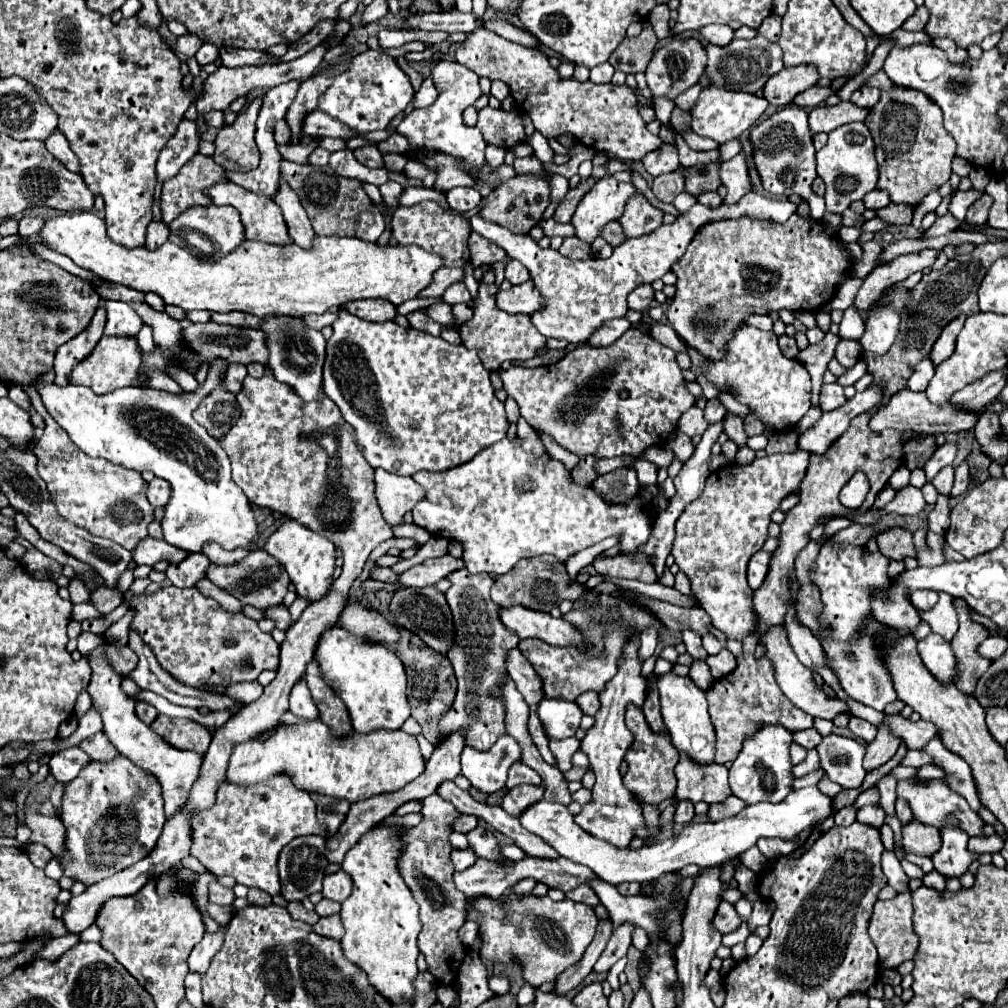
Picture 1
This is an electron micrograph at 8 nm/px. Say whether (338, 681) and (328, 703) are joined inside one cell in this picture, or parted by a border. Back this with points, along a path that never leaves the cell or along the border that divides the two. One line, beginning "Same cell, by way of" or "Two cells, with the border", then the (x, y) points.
Two cells, with the border (314, 660), (319, 664), (319, 669), (325, 683), (346, 705), (353, 730)

